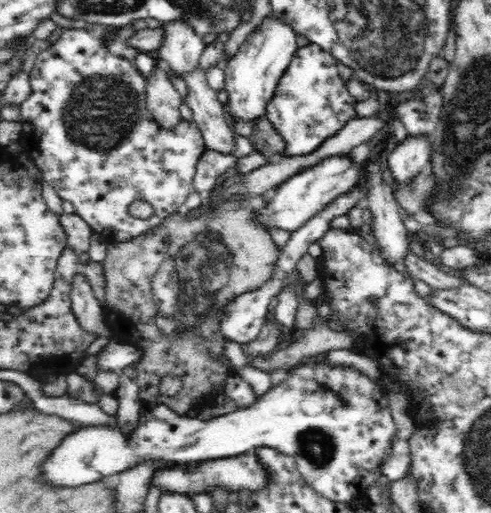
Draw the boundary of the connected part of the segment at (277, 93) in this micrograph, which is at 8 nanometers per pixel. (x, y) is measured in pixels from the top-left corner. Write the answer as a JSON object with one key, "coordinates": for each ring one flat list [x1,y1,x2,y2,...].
{"coordinates":[[309,41,295,48,278,77,264,116,283,144,279,150,281,154,305,155,324,142,327,136,338,132,348,119,356,117,356,101,340,78,338,64,341,62,316,43]]}

